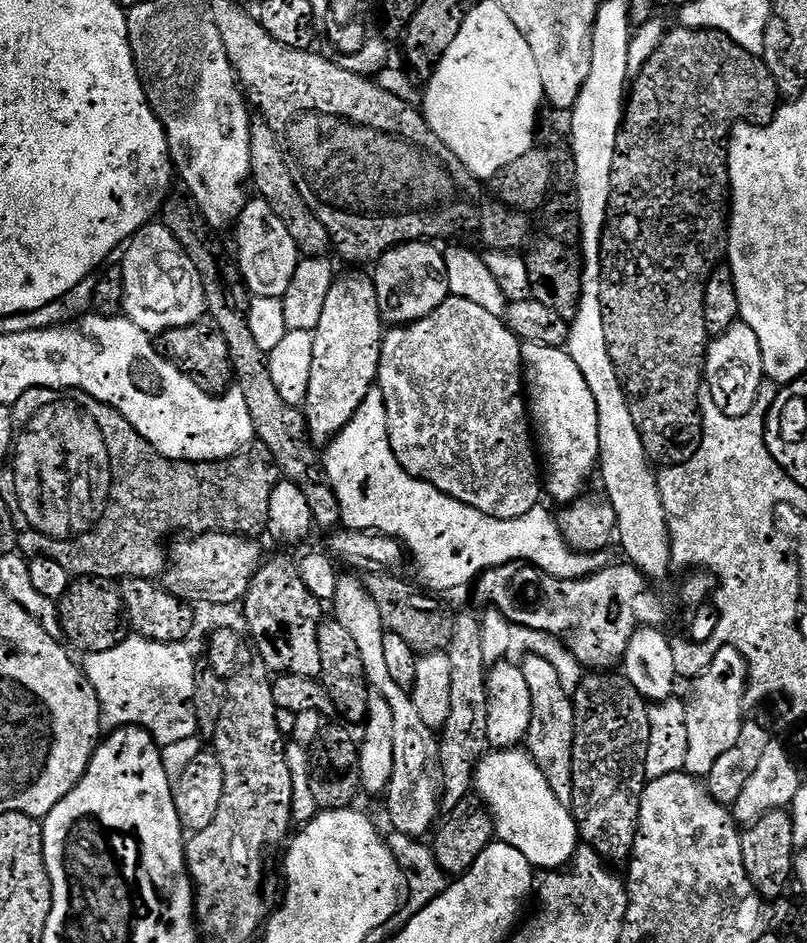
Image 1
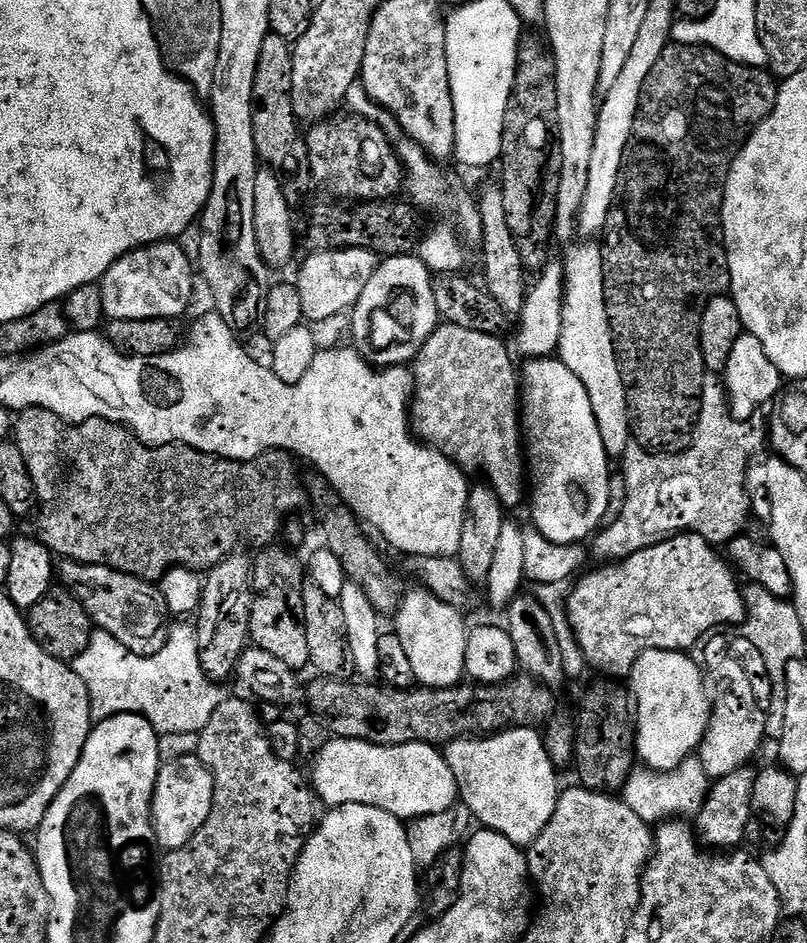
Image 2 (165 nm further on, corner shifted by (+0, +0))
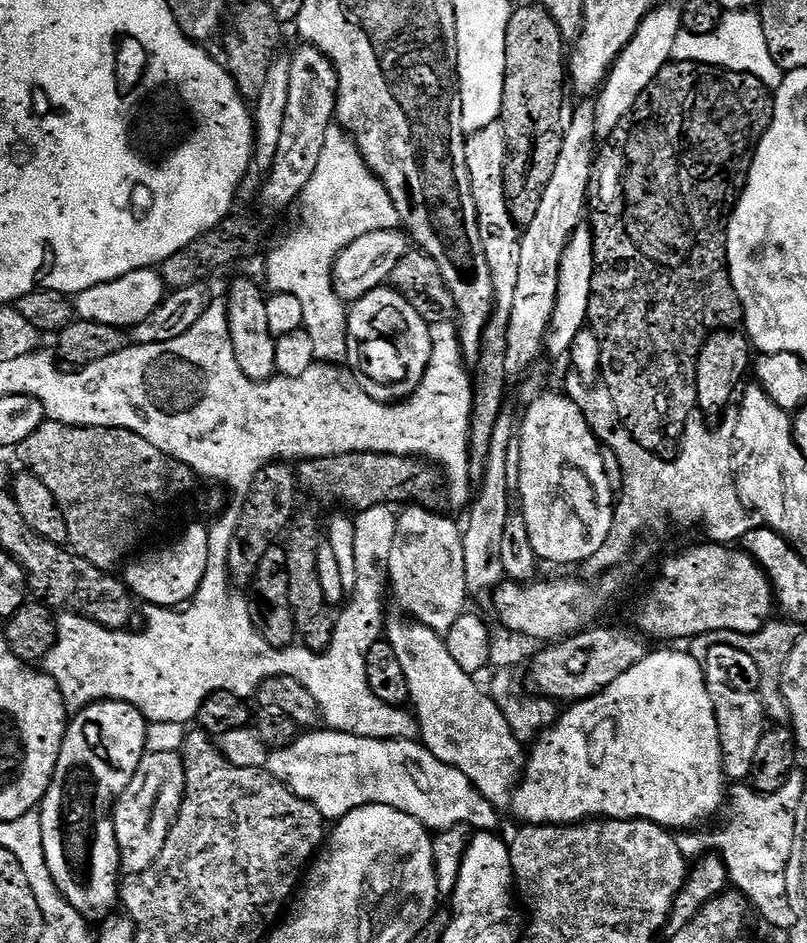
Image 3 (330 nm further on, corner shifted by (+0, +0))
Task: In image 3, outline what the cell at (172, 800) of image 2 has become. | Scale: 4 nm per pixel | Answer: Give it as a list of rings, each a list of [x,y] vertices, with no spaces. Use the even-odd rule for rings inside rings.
[[[145,751],[134,778],[130,778],[130,786],[126,786],[112,810],[114,834],[120,847],[120,867],[127,875],[138,875],[156,861],[158,854],[162,854],[162,846],[166,846],[166,838],[184,801],[185,790],[186,766],[180,752]]]

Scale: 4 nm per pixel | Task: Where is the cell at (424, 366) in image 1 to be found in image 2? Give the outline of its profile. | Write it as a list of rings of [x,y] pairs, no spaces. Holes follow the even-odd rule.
[[[447,322],[441,323],[438,327],[436,327],[435,330],[432,331],[430,334],[430,338],[426,338],[426,342],[422,346],[422,350],[420,353],[416,356],[415,360],[412,361],[410,365],[410,371],[412,373],[412,379],[414,381],[414,395],[410,401],[410,427],[415,433],[417,437],[423,443],[433,447],[437,448],[439,452],[441,452],[443,455],[447,456],[449,460],[452,461],[452,463],[457,464],[459,468],[467,470],[469,473],[476,472],[481,468],[482,471],[485,472],[487,483],[492,485],[492,488],[496,491],[498,494],[498,498],[504,503],[505,509],[512,510],[512,508],[516,508],[520,504],[520,499],[525,499],[526,496],[526,452],[525,449],[522,447],[522,380],[521,377],[518,375],[518,364],[516,368],[516,364],[514,361],[512,361],[513,353],[510,351],[508,353],[508,348],[506,345],[503,344],[502,341],[500,341],[501,337],[499,335],[493,334],[491,332],[479,332],[478,330],[466,330],[466,326],[458,326],[457,324],[449,324]]]

